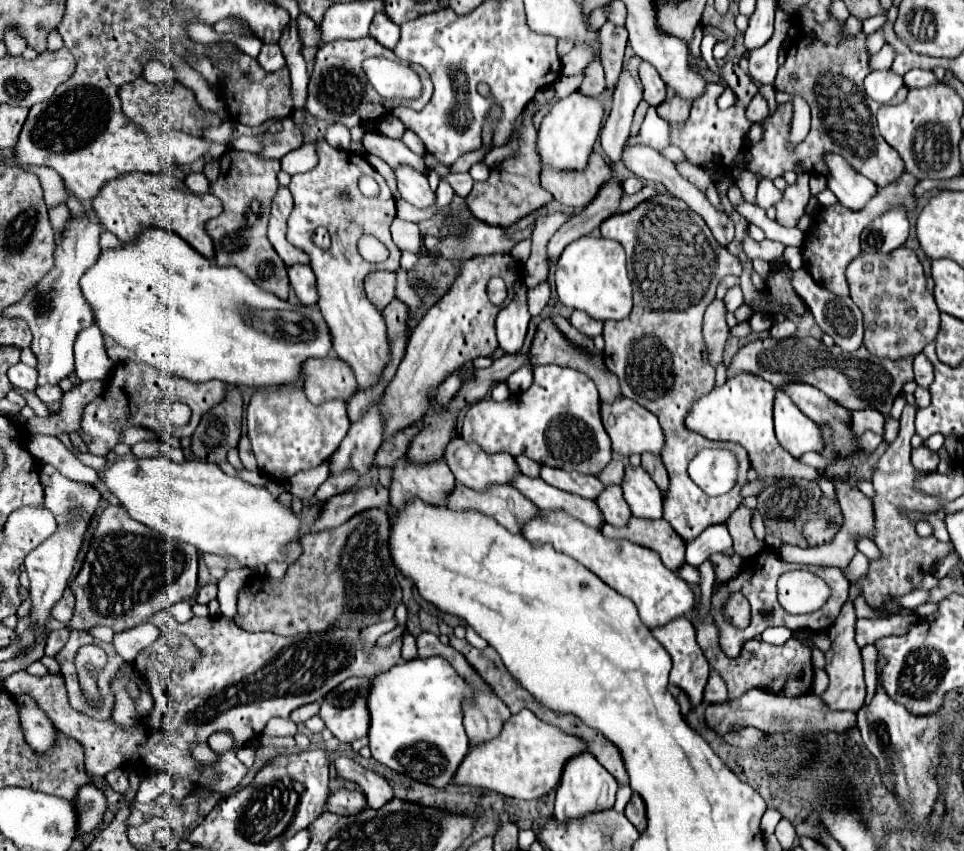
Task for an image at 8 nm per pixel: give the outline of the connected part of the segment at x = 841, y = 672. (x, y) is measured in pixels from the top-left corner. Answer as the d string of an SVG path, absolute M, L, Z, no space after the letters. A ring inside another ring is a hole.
M847 600L841 608L841 614L829 628L831 648L825 652L825 672L829 674L829 686L821 696L825 704L833 710L851 710L857 712L863 706L865 700L865 682L863 682L863 664L861 664L861 652L857 650L855 642L855 606L853 600Z

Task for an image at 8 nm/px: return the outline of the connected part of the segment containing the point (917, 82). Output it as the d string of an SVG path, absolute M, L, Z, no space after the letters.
M909 70L905 76L905 86L907 88L921 88L921 86L933 86L933 84L941 84L939 78L929 72L929 70Z

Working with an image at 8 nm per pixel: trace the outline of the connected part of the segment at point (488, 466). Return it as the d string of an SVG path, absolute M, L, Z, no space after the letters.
M457 436L447 444L443 452L447 466L455 476L455 482L463 486L469 486L473 490L485 490L489 484L507 484L515 474L519 474L513 456L505 452L487 454L481 446L473 442L469 444L469 456L465 450L467 442Z

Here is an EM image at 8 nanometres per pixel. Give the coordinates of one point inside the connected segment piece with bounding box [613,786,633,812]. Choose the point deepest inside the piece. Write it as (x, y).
(625, 792)

